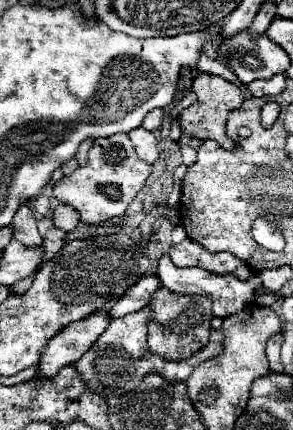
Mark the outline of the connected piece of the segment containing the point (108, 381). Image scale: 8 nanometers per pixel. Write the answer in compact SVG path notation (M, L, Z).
M147 309L113 319L111 325L107 327L107 331L95 341L95 345L75 363L75 369L87 381L91 391L95 391L103 397L123 395L127 391L133 391L149 371L159 371L169 381L185 381L199 363L203 363L211 357L217 357L219 351L223 349L223 329L221 329L223 319L213 317L209 343L205 347L201 347L197 353L193 353L191 357L181 359L181 361L169 361L165 357L159 357L147 347L147 327L149 327L151 319L153 319L153 315Z

